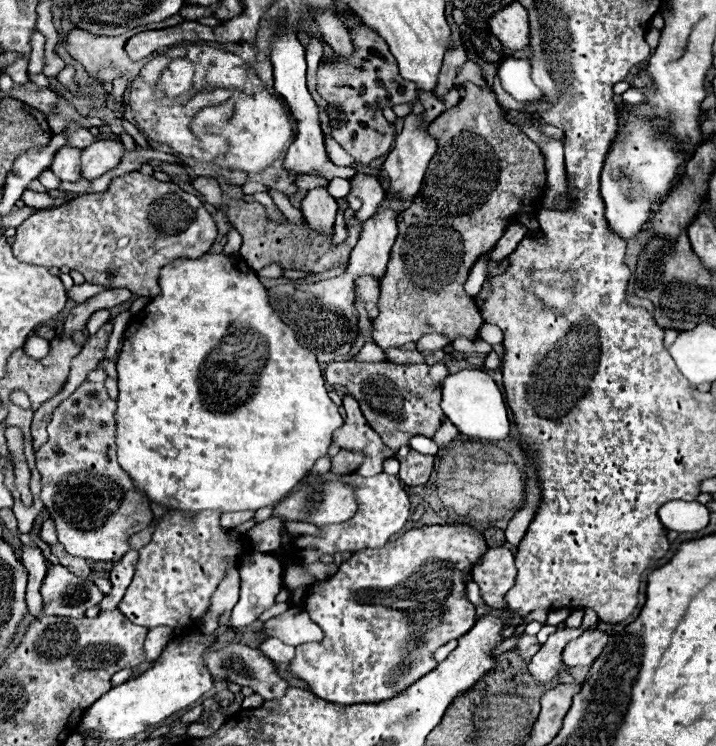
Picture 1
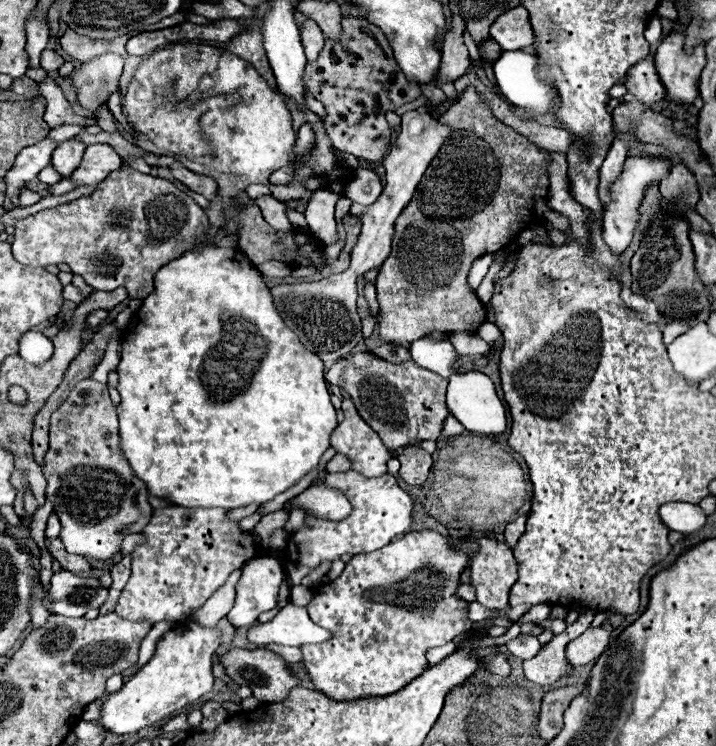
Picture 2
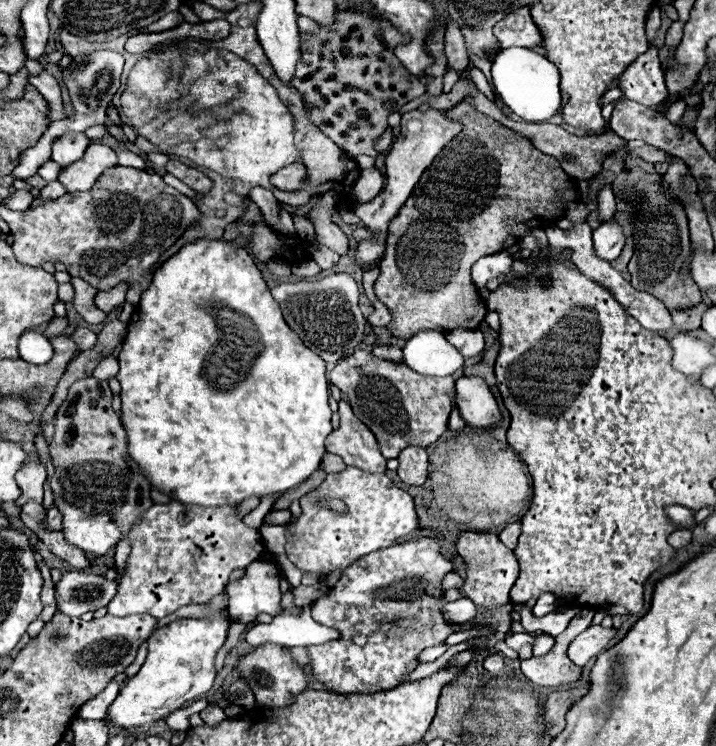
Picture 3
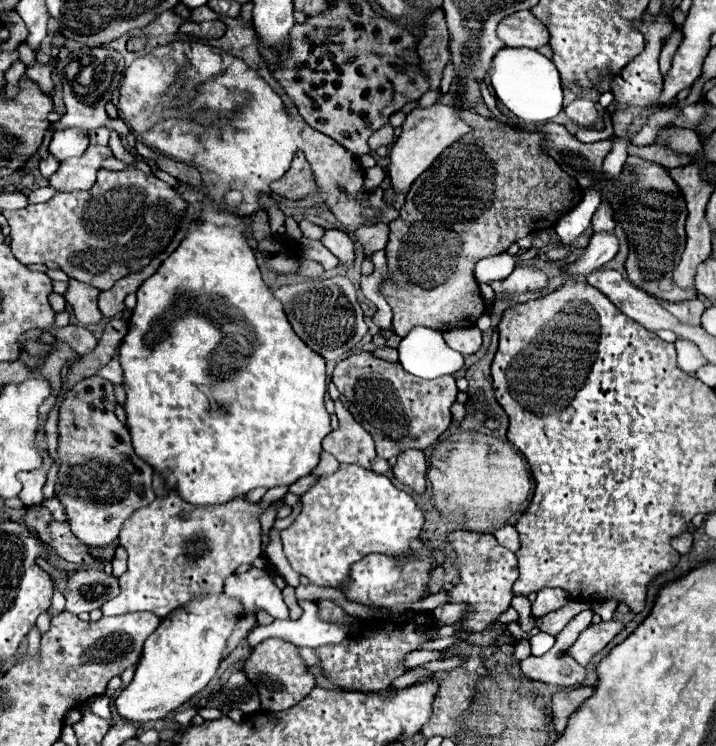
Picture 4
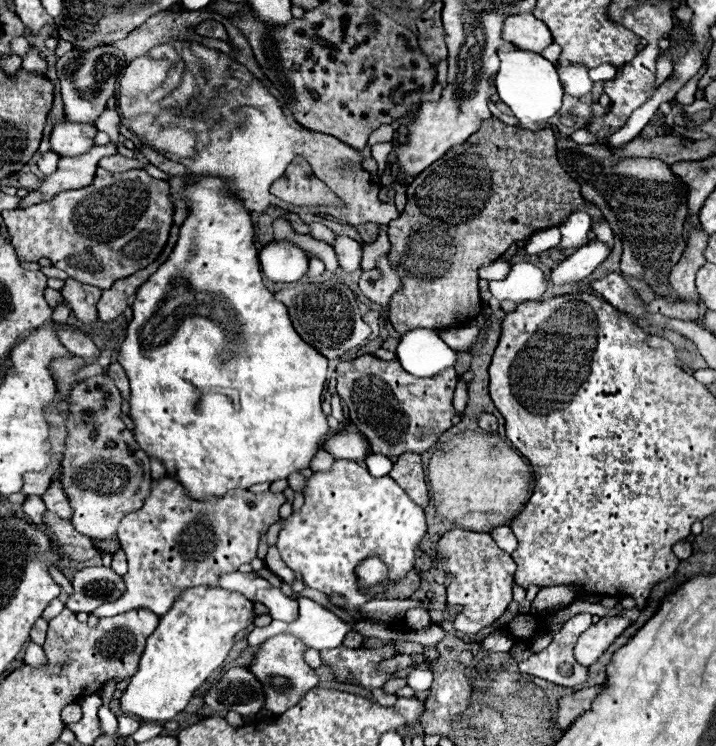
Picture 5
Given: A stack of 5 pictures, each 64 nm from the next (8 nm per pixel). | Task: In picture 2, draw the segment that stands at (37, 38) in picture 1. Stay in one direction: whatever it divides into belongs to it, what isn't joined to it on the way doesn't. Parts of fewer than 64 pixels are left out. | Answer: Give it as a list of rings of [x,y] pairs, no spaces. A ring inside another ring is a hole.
[[[34,8],[34,12],[28,18],[26,34],[28,34],[26,50],[30,54],[30,68],[38,68],[40,66],[40,54],[46,48],[46,42],[48,42],[48,28],[44,24],[42,14],[36,8]]]

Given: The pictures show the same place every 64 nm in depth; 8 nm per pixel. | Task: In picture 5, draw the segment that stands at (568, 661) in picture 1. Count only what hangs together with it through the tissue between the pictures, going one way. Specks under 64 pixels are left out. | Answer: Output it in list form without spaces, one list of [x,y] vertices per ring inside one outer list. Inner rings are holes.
[[[612,616],[612,618],[602,618],[598,624],[592,624],[586,632],[580,634],[576,646],[574,646],[574,656],[582,666],[590,666],[596,662],[602,652],[630,626],[632,622],[628,618]]]

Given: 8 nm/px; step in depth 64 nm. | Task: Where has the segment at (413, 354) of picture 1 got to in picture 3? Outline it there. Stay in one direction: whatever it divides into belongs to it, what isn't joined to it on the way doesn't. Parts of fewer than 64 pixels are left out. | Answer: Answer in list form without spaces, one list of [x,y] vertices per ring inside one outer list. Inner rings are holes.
[[[376,346],[372,348],[372,354],[382,358],[382,360],[390,360],[390,362],[402,362],[402,348],[398,346]]]

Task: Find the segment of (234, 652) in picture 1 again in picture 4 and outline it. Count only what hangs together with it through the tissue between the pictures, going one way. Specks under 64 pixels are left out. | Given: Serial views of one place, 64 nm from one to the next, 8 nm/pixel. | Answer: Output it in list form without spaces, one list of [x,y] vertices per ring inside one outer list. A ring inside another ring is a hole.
[[[274,638],[254,648],[250,658],[244,662],[244,674],[256,686],[260,694],[260,704],[264,710],[278,712],[278,710],[292,708],[298,700],[302,700],[314,688],[314,676],[308,672],[302,658],[298,658],[298,648]]]

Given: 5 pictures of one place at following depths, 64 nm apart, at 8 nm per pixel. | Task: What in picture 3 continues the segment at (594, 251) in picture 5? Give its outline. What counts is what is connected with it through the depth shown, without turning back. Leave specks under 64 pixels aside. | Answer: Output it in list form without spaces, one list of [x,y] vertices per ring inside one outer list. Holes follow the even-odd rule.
[[[616,214],[600,228],[594,230],[594,250],[596,250],[596,256],[602,260],[618,258],[624,244],[626,244],[626,236],[622,232],[622,224],[618,222]]]

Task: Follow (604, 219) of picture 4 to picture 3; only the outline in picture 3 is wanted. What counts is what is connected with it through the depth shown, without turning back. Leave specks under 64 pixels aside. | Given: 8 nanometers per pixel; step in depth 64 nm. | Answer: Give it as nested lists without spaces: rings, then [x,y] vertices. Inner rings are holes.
[[[606,182],[600,192],[598,192],[598,210],[600,210],[600,220],[606,222],[616,210],[616,198],[612,192],[612,182]]]

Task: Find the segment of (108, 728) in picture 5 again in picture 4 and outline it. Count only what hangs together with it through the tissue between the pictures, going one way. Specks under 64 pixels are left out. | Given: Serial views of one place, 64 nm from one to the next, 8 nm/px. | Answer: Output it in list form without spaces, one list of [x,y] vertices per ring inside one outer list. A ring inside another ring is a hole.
[[[100,694],[92,704],[88,704],[88,708],[90,708],[92,714],[96,714],[96,716],[100,716],[100,718],[104,718],[104,720],[110,720],[110,718],[112,718],[112,712],[110,712],[110,700],[112,700],[112,696]]]

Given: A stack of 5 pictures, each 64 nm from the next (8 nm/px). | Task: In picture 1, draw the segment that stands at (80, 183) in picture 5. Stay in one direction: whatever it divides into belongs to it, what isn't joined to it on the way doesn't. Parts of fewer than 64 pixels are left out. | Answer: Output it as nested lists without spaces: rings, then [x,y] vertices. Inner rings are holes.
[[[120,138],[116,140],[98,140],[82,148],[82,178],[94,180],[116,168],[122,160],[124,148]]]

